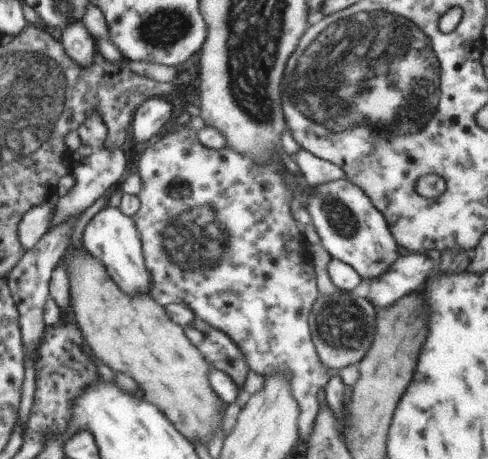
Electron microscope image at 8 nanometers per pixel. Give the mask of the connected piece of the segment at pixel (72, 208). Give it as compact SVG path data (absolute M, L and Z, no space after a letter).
M104 146L100 150L93 151L90 156L83 157L80 161L71 164L71 174L75 178L75 184L65 196L59 196L54 210L52 225L62 224L72 216L80 216L87 208L90 208L98 198L102 198L112 186L118 184L126 172L126 156L121 148L108 148Z

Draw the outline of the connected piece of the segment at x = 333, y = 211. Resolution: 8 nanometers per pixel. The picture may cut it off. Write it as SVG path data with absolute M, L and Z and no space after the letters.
M346 176L315 186L303 204L326 252L332 259L349 264L362 278L384 276L402 253L386 217L372 204L371 197Z

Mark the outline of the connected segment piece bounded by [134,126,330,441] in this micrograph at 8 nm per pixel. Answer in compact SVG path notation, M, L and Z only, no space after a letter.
M189 126L161 136L142 152L138 160L142 190L137 194L140 208L134 214L143 236L144 265L150 273L151 297L165 308L170 303L186 304L195 318L226 332L240 346L248 368L262 376L288 374L292 393L303 410L300 436L307 441L315 431L318 418L318 392L326 388L330 375L320 362L312 344L308 314L318 298L316 274L303 230L298 230L292 212L292 190L284 180L284 168L274 164L256 164L231 148L211 149L198 140Z

